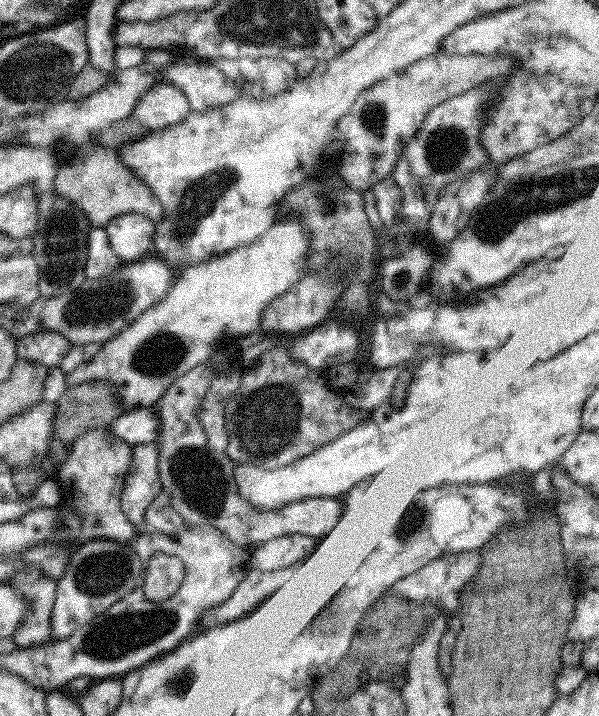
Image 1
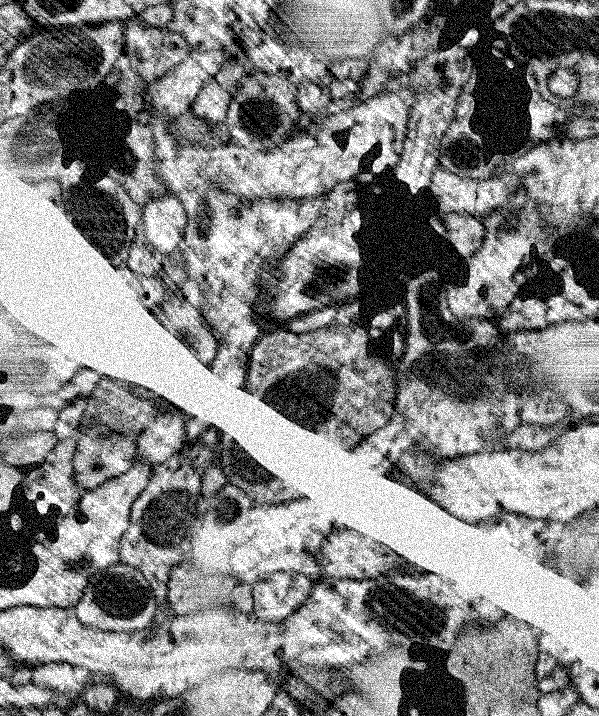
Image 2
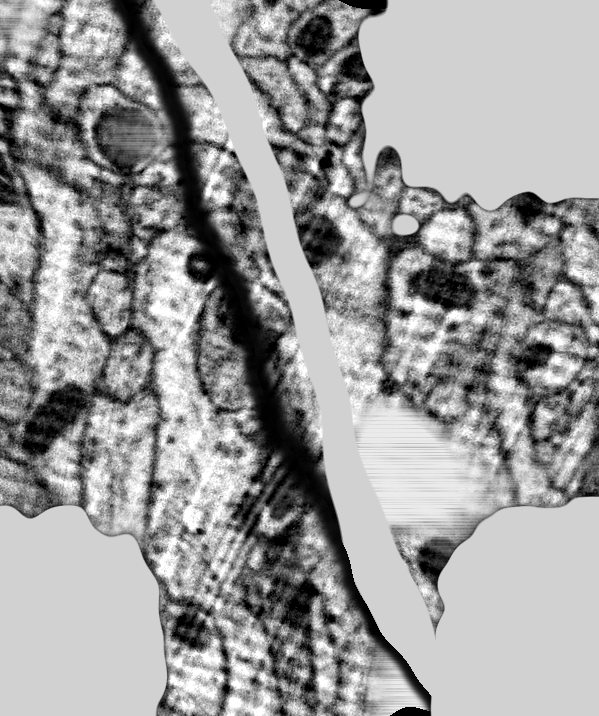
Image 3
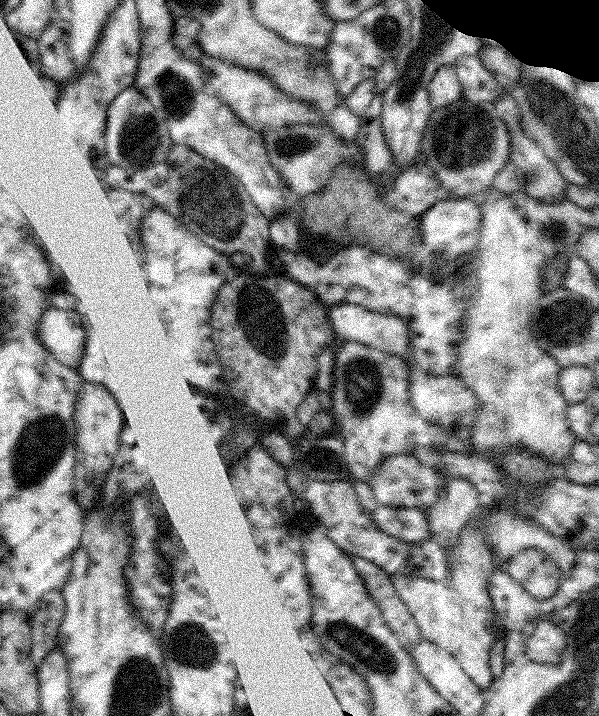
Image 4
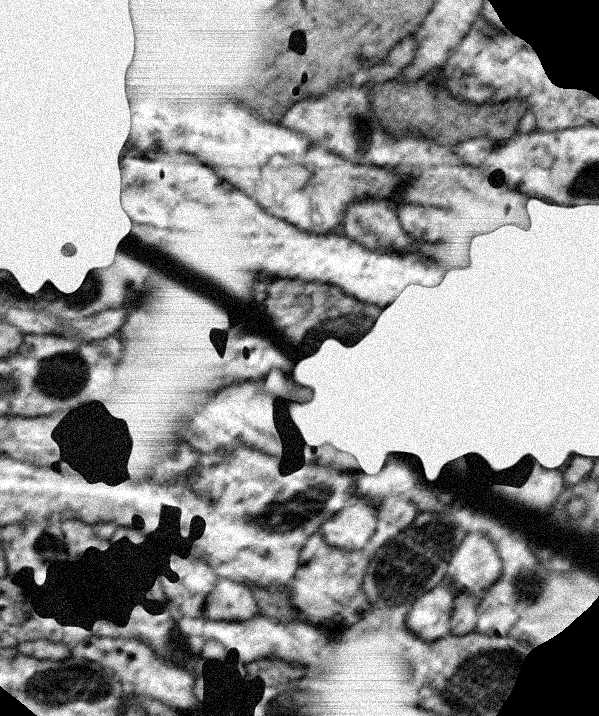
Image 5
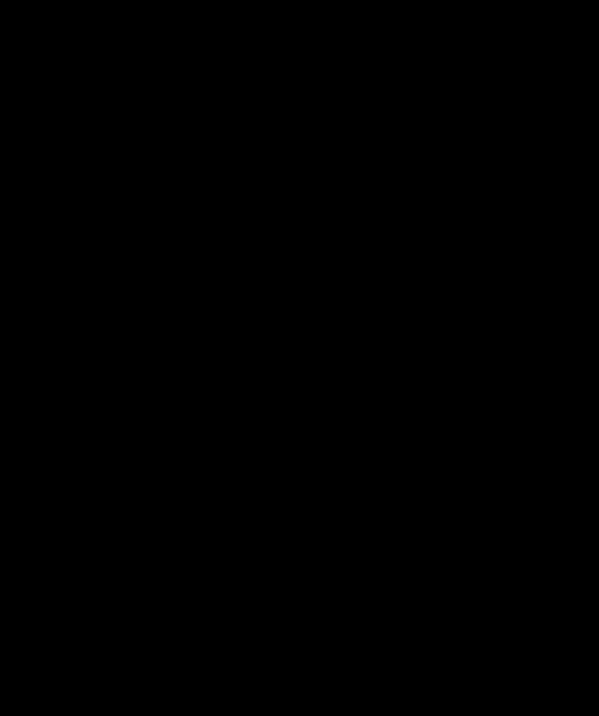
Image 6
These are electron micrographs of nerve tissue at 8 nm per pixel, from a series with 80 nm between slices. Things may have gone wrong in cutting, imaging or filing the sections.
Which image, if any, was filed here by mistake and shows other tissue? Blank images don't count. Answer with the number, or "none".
none

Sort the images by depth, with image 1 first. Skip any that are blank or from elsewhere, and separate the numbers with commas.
1, 5, 3, 2, 4

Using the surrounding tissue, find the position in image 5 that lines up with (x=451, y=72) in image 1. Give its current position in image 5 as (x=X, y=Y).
(x=1, y=430)

